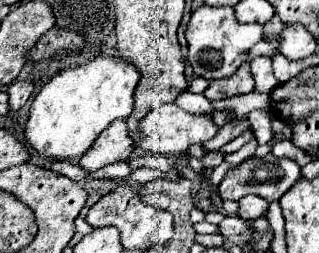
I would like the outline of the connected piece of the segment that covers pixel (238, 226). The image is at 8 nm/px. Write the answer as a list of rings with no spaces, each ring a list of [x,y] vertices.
[[[226,217],[222,223],[220,223],[220,233],[224,237],[230,237],[230,235],[240,235],[240,233],[246,233],[246,231],[254,231],[250,229],[250,221],[242,219],[242,217]]]

